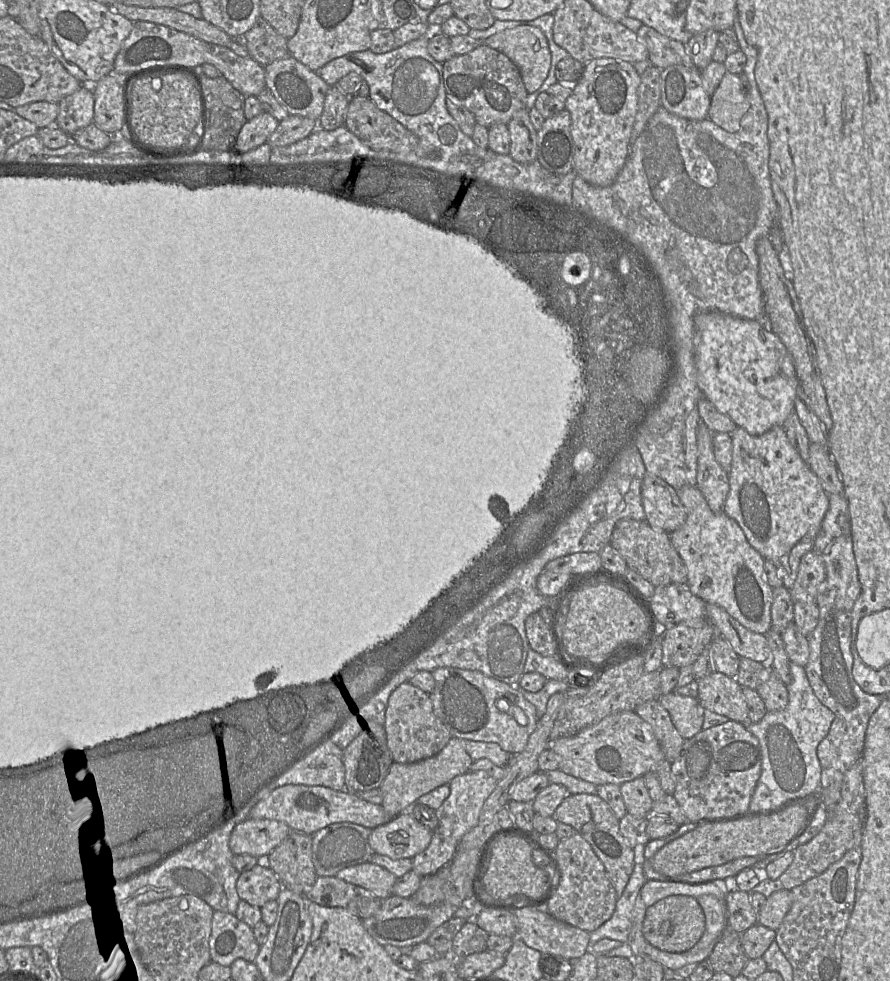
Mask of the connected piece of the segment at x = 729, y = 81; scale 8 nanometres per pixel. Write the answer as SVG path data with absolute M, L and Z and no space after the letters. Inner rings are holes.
M727 71L711 96L708 118L724 130L736 132L749 108L746 87L740 75Z

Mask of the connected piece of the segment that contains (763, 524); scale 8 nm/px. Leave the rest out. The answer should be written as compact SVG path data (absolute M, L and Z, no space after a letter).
M775 426L761 435L751 435L737 427L731 438L730 487L723 512L737 522L749 544L773 562L783 586L790 589L797 578L801 557L813 549L829 507L828 494L789 442L783 427Z

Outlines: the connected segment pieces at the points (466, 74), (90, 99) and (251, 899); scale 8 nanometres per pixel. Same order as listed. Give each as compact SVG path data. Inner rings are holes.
M485 43L467 54L455 55L444 62L443 78L446 97L451 99L455 104L468 109L475 116L477 124L486 128L490 128L495 124L508 125L517 111L526 108L528 92L517 66L507 56L490 48Z
M83 84L58 105L59 113L54 125L70 136L94 122L94 94L90 85Z
M259 860L251 870L240 874L236 887L240 899L261 908L267 902L278 899L281 882L274 871L265 864L265 860Z

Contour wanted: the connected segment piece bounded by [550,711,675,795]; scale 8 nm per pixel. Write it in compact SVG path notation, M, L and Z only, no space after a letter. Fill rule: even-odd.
M635 711L609 715L574 736L557 739L550 749L557 756L559 770L596 786L621 785L644 777L647 773L654 773L659 778L664 792L667 795L674 794L675 780L671 763L666 760L651 725Z

